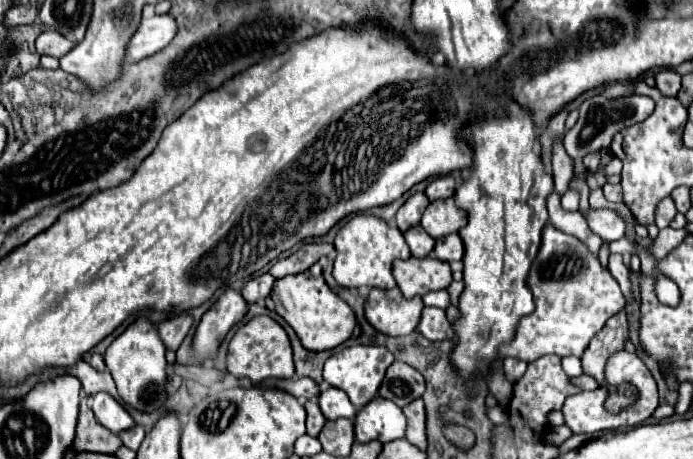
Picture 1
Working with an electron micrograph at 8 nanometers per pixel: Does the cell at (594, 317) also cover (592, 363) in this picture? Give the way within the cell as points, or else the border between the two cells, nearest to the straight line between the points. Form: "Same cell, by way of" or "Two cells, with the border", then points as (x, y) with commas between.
Two cells, with the border (580, 357), (589, 347), (591, 340), (601, 332), (607, 320), (617, 314), (617, 312), (624, 310)

